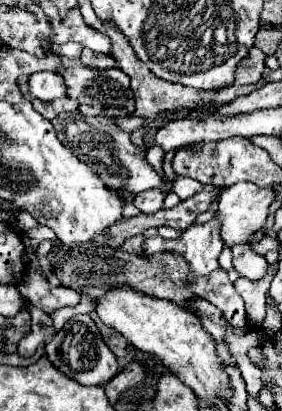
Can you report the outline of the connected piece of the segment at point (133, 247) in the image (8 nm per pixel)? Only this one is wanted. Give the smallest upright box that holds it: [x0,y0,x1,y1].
[120,233,148,255]

